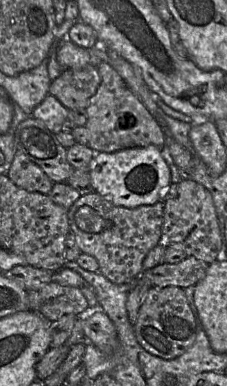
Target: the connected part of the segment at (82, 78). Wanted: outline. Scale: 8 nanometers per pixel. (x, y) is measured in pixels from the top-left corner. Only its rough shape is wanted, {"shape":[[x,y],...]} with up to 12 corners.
{"shape":[[95,66],[64,69],[49,94],[68,110],[86,109],[101,77]]}

